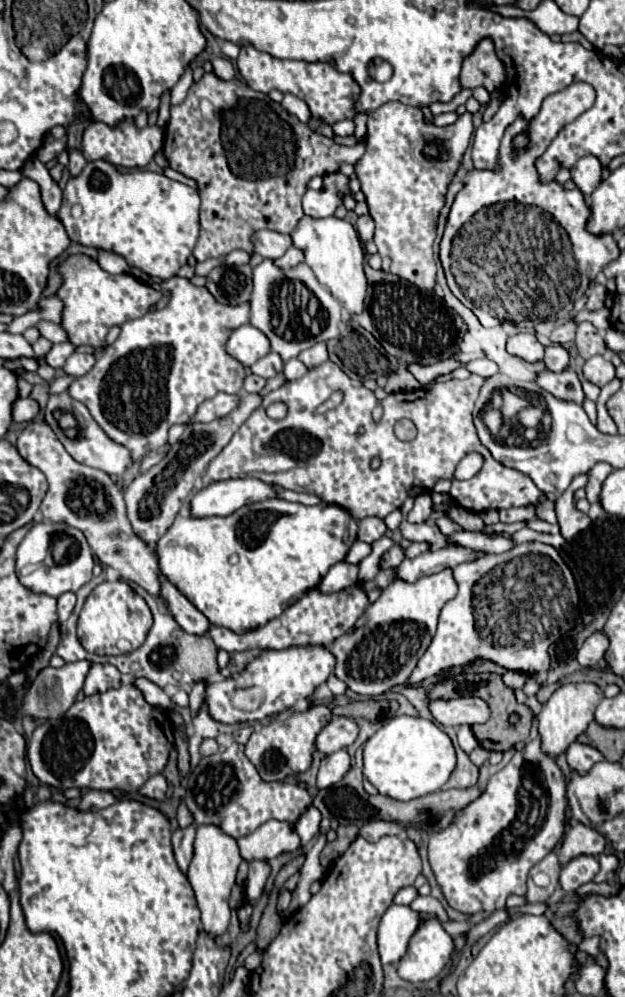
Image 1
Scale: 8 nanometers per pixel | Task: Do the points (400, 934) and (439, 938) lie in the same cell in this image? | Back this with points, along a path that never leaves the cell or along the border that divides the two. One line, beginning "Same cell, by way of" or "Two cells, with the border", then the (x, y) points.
Two cells, with the border (396, 966), (400, 964), (401, 959), (408, 952), (409, 943), (412, 941), (417, 929), (420, 929), (422, 920)

